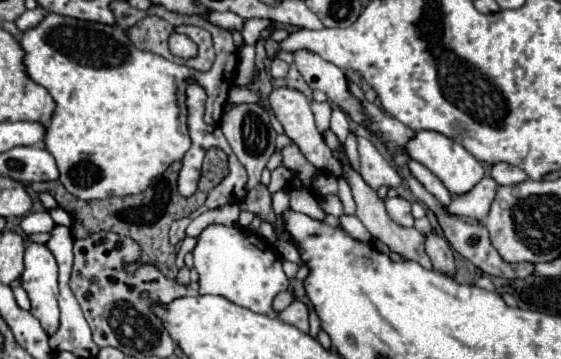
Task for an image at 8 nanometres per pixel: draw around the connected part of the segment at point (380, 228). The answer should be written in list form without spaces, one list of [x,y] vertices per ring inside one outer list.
[[[325,130],[325,132],[323,132],[323,138],[325,138],[325,144],[331,148],[333,156],[335,156],[335,158],[341,162],[341,166],[343,166],[343,174],[341,174],[341,178],[345,178],[345,180],[349,182],[351,190],[353,190],[353,198],[355,198],[355,202],[357,202],[357,212],[355,212],[355,216],[365,224],[365,228],[373,234],[373,238],[381,240],[383,244],[387,244],[393,252],[401,254],[403,258],[407,258],[407,260],[415,260],[415,262],[419,262],[423,268],[429,270],[429,268],[431,268],[431,260],[429,260],[429,256],[427,256],[425,250],[423,250],[425,236],[423,236],[417,228],[405,228],[405,226],[399,226],[399,224],[395,224],[395,222],[389,218],[389,214],[385,212],[385,202],[383,202],[383,198],[379,198],[377,190],[373,190],[369,184],[365,184],[363,176],[361,176],[357,170],[353,170],[353,168],[349,166],[347,154],[343,152],[343,144],[341,144],[339,138],[335,136],[335,132]]]

